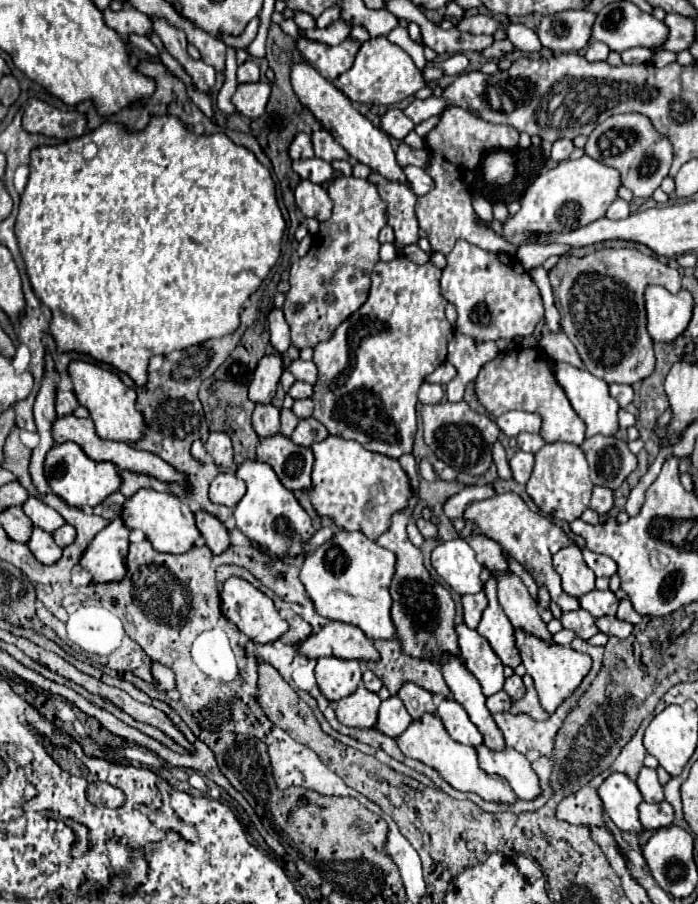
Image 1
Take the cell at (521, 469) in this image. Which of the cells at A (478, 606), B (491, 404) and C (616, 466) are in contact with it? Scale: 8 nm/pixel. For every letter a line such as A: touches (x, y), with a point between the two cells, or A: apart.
A: apart
B: apart
C: apart

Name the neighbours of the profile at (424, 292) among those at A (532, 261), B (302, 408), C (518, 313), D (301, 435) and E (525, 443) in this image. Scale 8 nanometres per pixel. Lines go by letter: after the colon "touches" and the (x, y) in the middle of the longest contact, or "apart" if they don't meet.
A: apart
B: touches (313, 407)
C: touches (439, 288)
D: touches (322, 424)
E: apart

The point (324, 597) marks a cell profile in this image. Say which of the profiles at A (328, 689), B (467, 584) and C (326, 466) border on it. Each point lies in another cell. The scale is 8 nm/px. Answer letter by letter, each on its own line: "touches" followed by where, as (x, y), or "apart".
A: apart
B: apart
C: touches (358, 531)

